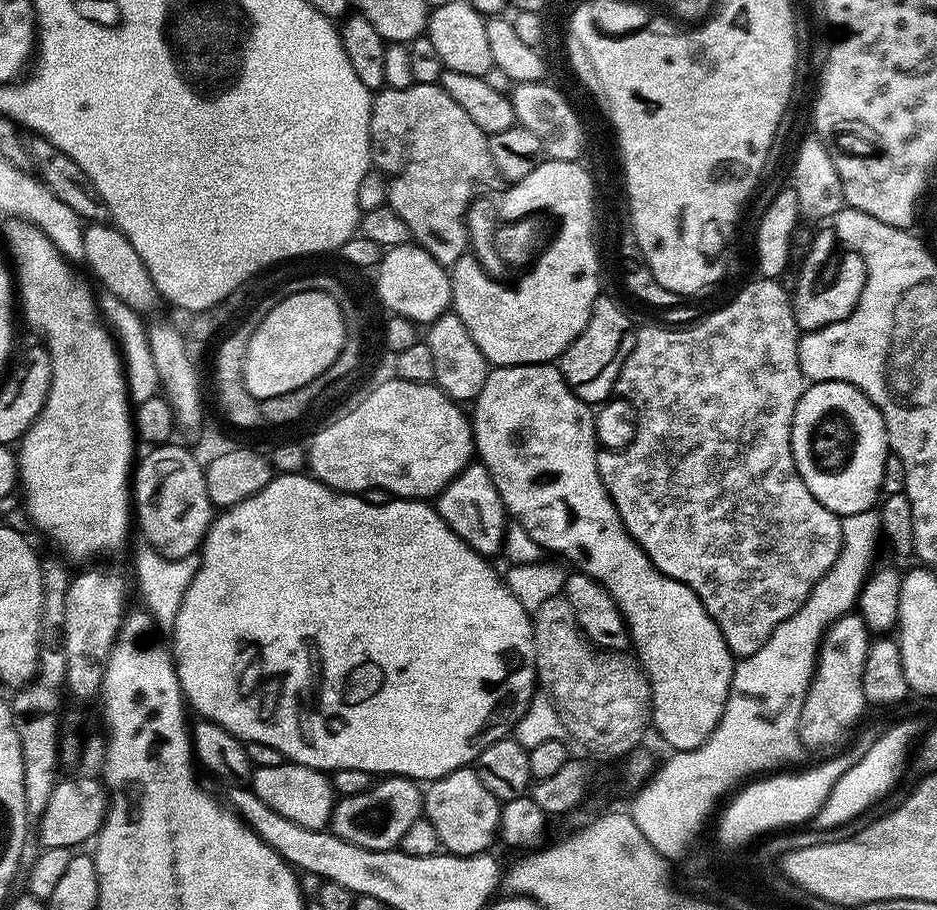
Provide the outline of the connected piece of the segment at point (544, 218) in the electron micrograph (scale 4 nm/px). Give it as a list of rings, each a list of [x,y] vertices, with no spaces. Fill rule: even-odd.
[[[532,208],[532,212],[520,212],[520,216],[508,216],[508,212],[495,213],[496,229],[492,232],[492,241],[484,244],[478,251],[482,266],[482,275],[488,284],[504,288],[504,292],[520,292],[520,284],[544,264],[544,256],[556,248],[560,232],[564,232],[564,216],[556,208]]]

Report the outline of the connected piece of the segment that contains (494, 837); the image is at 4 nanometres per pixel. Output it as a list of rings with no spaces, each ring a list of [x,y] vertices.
[[[459,768],[442,778],[431,781],[423,789],[423,815],[438,830],[440,847],[454,856],[476,856],[488,852],[492,843],[497,843],[500,830],[501,801],[496,799],[471,768]]]

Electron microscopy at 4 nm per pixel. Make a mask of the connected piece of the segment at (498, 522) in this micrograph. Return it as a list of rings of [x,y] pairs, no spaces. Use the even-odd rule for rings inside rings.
[[[479,462],[468,464],[440,491],[435,497],[436,513],[472,547],[477,554],[485,558],[500,556],[504,546],[505,529],[510,524],[510,517],[504,511],[504,503],[494,486],[494,478],[490,478],[488,466]]]

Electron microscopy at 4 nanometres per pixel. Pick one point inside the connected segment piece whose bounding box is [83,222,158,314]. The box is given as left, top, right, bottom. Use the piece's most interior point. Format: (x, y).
(108, 253)

